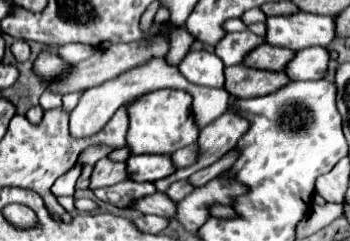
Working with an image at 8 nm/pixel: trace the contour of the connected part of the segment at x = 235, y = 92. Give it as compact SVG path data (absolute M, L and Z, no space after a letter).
M234 66L226 68L226 84L224 90L232 98L256 98L266 96L278 88L282 88L288 82L288 76L284 72L266 72L246 66Z

